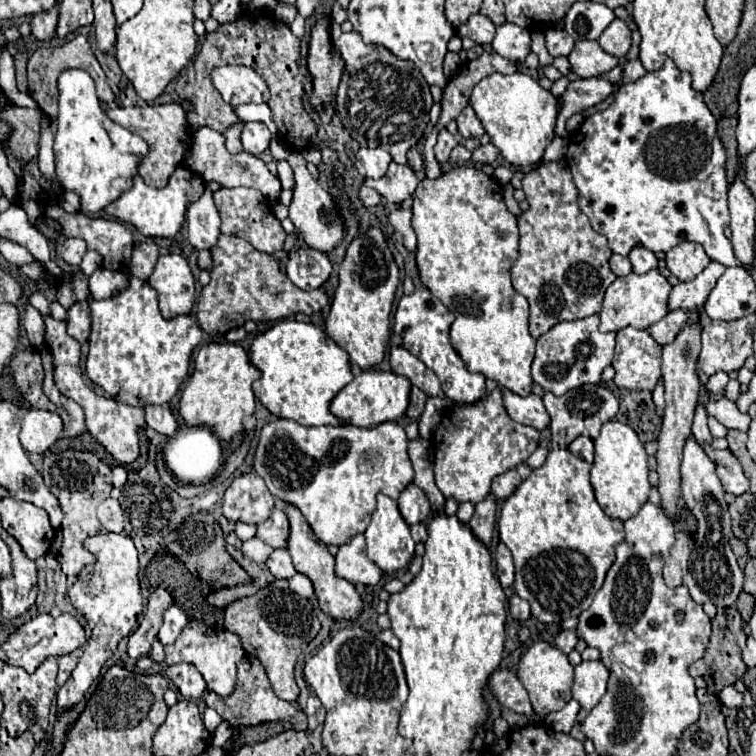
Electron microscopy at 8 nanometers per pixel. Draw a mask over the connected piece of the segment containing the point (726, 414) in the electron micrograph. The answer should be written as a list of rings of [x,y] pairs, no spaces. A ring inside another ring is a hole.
[[[727,397],[713,401],[707,399],[705,409],[709,415],[713,415],[719,423],[723,423],[727,429],[739,429],[739,431],[747,431],[751,425],[751,417],[747,413],[741,413],[737,409],[737,405],[733,401],[729,401]]]

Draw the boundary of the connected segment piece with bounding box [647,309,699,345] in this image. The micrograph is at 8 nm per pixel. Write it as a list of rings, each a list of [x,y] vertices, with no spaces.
[[[675,309],[675,311],[669,311],[661,321],[653,323],[647,331],[659,345],[667,345],[677,337],[679,329],[685,329],[687,325],[691,325],[691,321],[697,321],[697,319],[699,319],[699,313],[693,309],[691,311]]]

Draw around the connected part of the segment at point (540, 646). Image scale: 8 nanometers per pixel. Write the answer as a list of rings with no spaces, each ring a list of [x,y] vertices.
[[[539,641],[539,643],[531,645],[529,651],[523,655],[523,659],[519,661],[517,677],[523,683],[523,687],[527,689],[529,697],[531,697],[533,711],[539,717],[545,717],[551,711],[559,711],[559,709],[563,709],[571,701],[573,667],[569,665],[567,655],[563,655],[555,645],[549,645],[545,641]]]

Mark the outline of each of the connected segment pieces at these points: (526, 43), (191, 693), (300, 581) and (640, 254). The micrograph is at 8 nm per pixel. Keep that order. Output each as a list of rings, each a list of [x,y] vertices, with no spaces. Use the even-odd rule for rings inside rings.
[[[505,23],[505,25],[497,27],[497,35],[491,45],[493,45],[495,53],[499,53],[501,57],[521,63],[531,53],[531,35],[527,29],[523,29],[519,25]]]
[[[189,663],[171,665],[165,669],[165,675],[171,679],[171,683],[179,689],[179,693],[185,699],[199,699],[207,691],[207,683],[203,681],[203,675]]]
[[[297,573],[295,577],[291,577],[291,579],[289,579],[289,585],[291,585],[291,589],[293,589],[295,593],[299,593],[301,597],[308,600],[315,598],[313,585],[311,585],[309,577],[305,577],[303,573]]]
[[[635,247],[629,253],[629,261],[633,265],[633,273],[637,273],[637,275],[643,275],[651,269],[657,269],[657,257],[653,255],[653,251],[649,251],[645,247]]]

